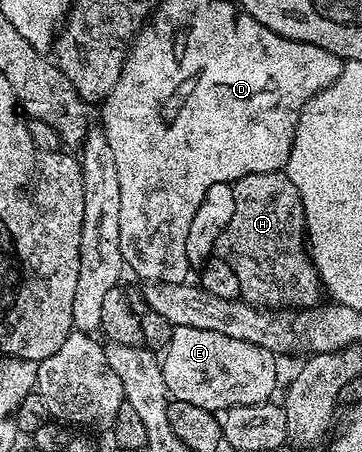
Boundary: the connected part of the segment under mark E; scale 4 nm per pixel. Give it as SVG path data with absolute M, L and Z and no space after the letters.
M175 326L172 338L162 353L164 378L169 394L177 401L194 403L194 407L202 407L213 411L223 411L235 405L253 405L269 400L276 389L277 358L269 349L258 347L242 339L232 339L230 335L222 335L222 331L204 331L202 327Z

